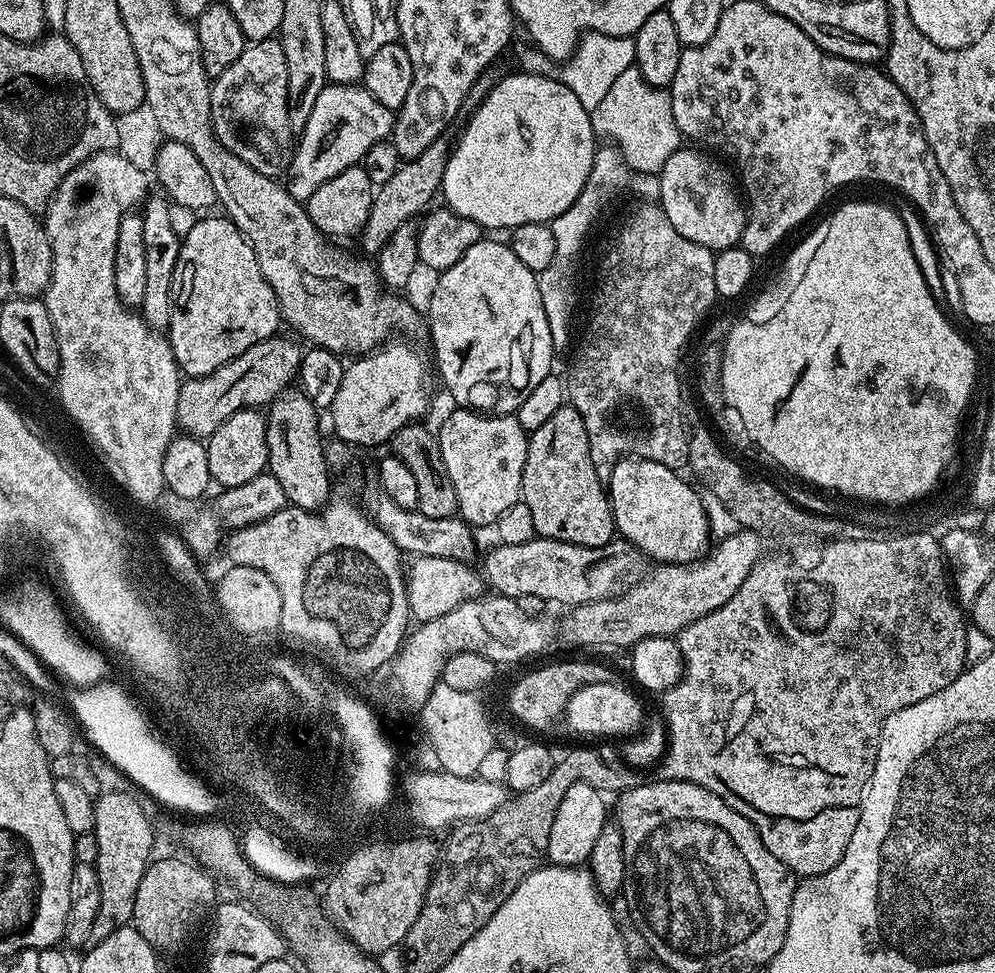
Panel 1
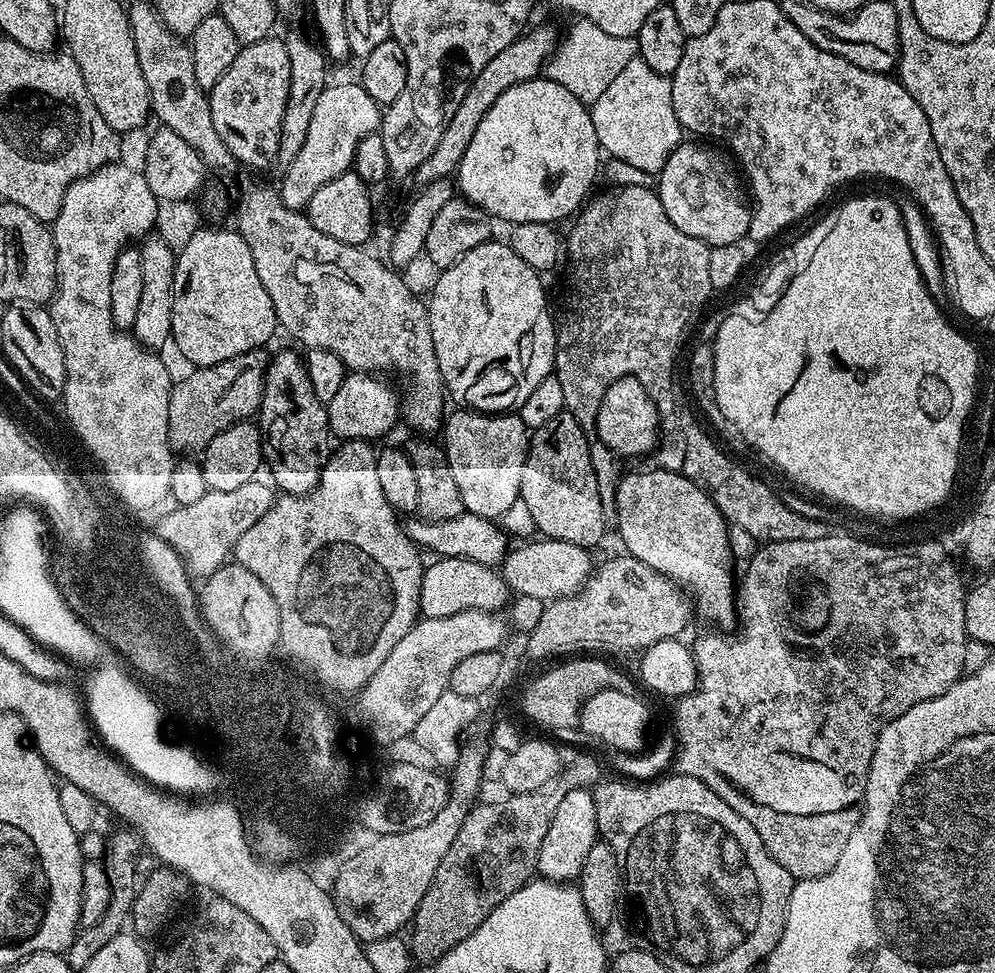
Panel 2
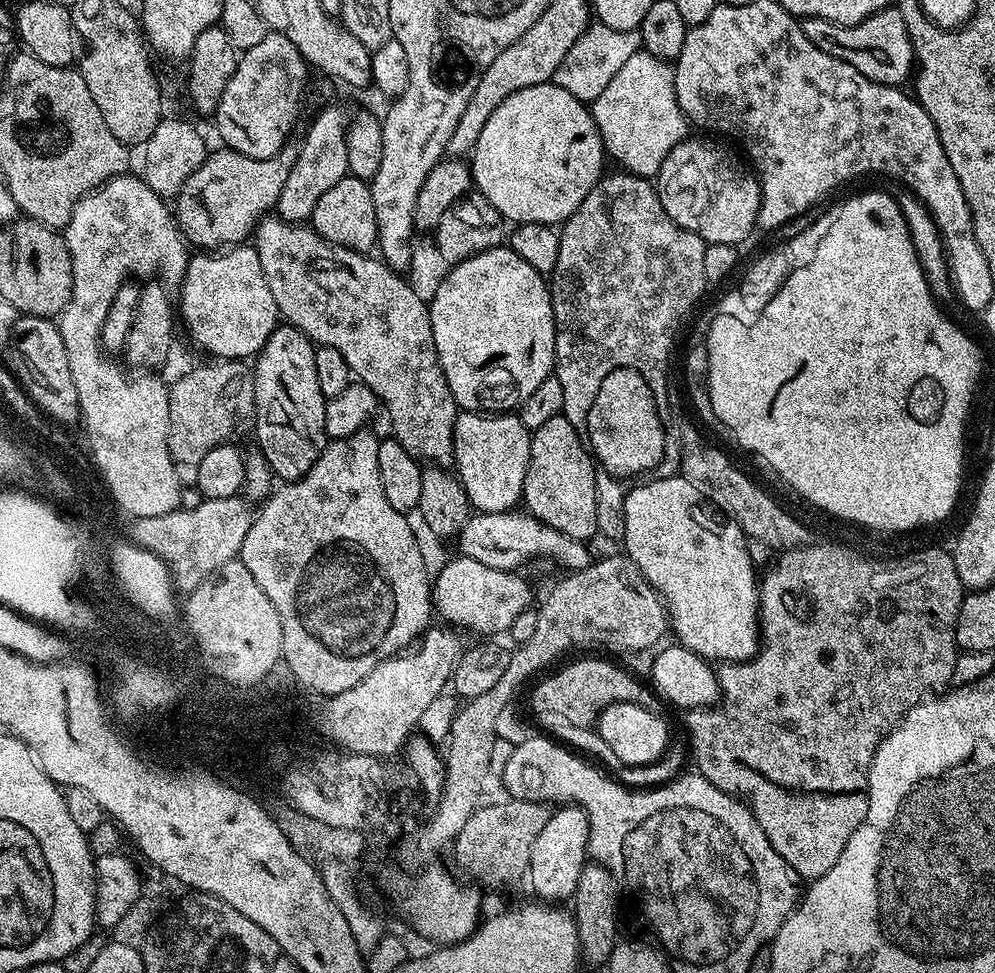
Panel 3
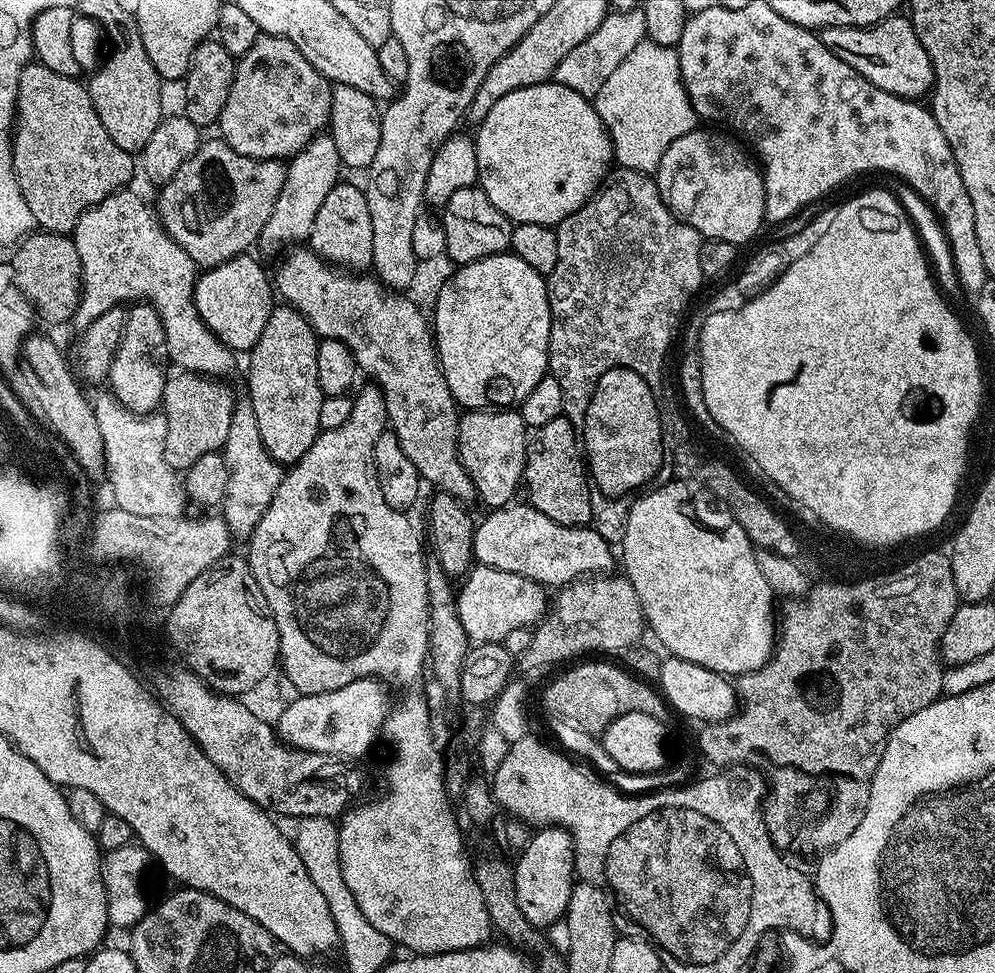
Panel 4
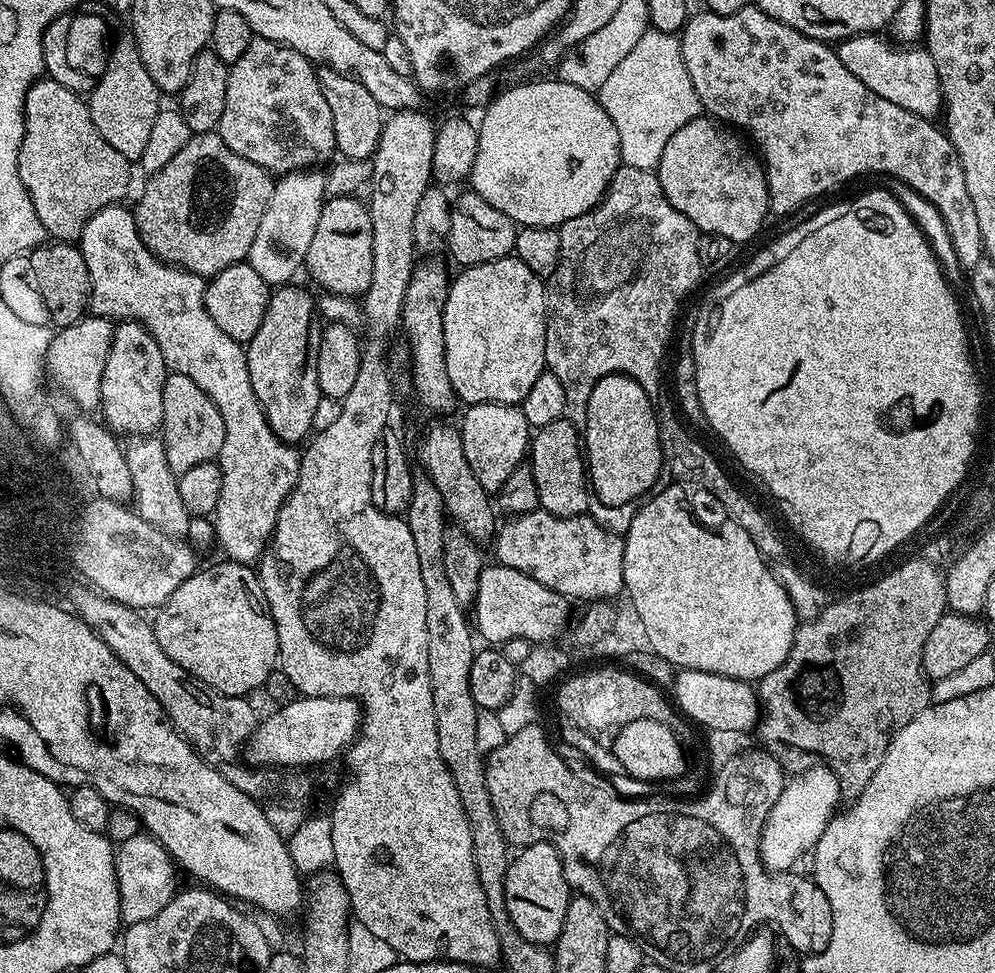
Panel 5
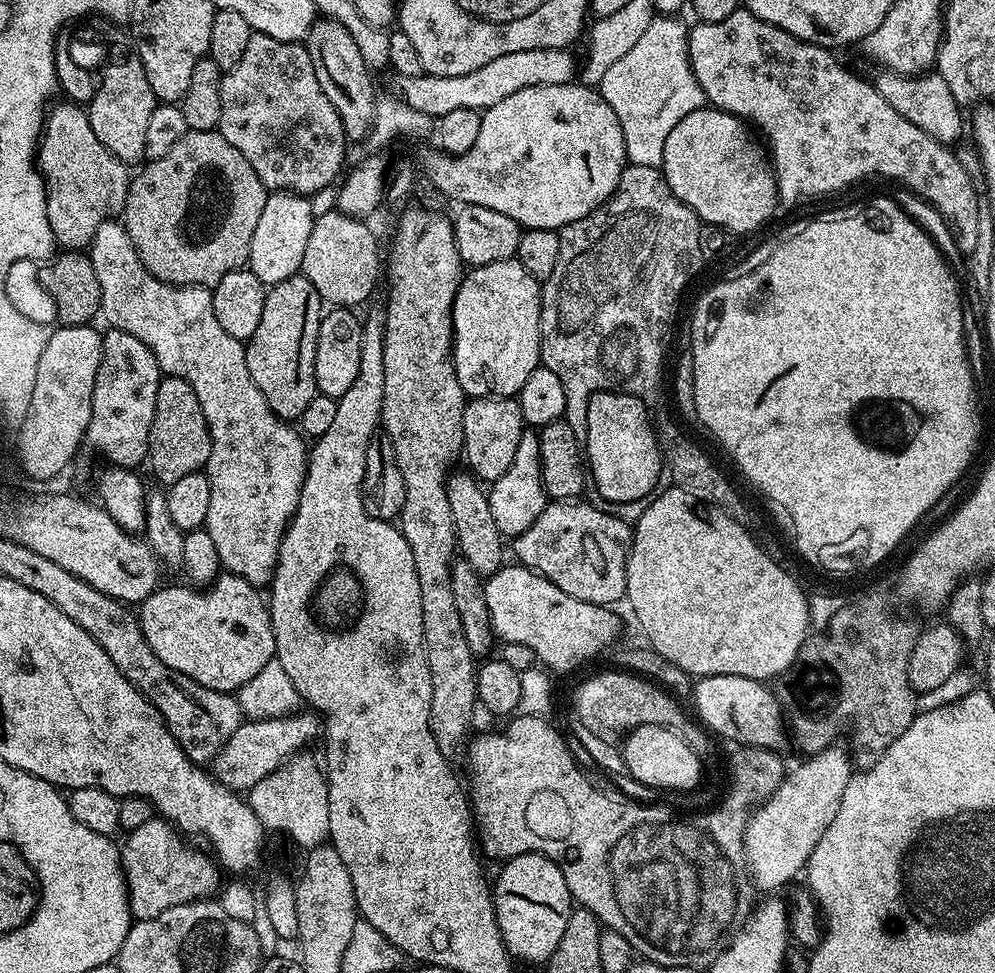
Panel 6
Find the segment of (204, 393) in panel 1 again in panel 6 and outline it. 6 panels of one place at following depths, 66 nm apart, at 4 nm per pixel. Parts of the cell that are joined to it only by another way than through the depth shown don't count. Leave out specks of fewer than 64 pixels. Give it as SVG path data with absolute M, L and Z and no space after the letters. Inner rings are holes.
M165 375L158 386L158 402L154 402L154 422L148 439L148 456L156 476L164 486L201 471L207 465L212 439L202 406L194 390L182 378Z

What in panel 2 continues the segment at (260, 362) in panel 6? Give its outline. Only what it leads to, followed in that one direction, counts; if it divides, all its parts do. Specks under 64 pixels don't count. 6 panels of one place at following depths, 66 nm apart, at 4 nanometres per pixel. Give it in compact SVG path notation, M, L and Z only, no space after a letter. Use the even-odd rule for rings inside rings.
M280 352L269 359L258 427L264 446L263 459L272 463L271 479L275 487L286 496L307 496L318 486L320 471L328 461L330 433L328 409L314 394L314 386L310 386L310 374L306 374L301 353Z

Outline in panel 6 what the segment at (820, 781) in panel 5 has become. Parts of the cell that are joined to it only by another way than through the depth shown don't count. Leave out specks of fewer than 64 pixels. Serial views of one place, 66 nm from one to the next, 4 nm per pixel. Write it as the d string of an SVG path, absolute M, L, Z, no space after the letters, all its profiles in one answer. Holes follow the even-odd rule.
M833 746L809 755L805 764L785 775L781 784L771 789L770 795L759 808L751 813L744 828L744 863L752 878L752 883L761 893L772 894L775 888L788 884L796 875L803 873L808 866L808 859L818 846L818 838L826 834L826 826L834 822L834 814L838 814L838 806L842 806L842 794L846 794L846 786L854 774L854 760L847 747Z

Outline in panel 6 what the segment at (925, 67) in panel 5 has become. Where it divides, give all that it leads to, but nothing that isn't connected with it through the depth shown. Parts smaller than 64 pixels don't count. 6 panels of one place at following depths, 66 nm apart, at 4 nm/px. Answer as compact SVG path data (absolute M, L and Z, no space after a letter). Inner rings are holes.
M884 70L879 74L881 76L875 77L874 80L878 94L882 94L882 98L886 98L886 102L890 102L890 106L894 106L894 110L898 110L898 114L902 114L902 118L914 122L914 126L918 126L918 130L926 130L926 134L930 134L930 138L952 146L955 145L955 140L966 132L966 120L960 117L962 105L954 98L954 94L950 94L950 86L946 86L946 78L942 78L939 72L929 70L918 76L899 76L897 72Z

